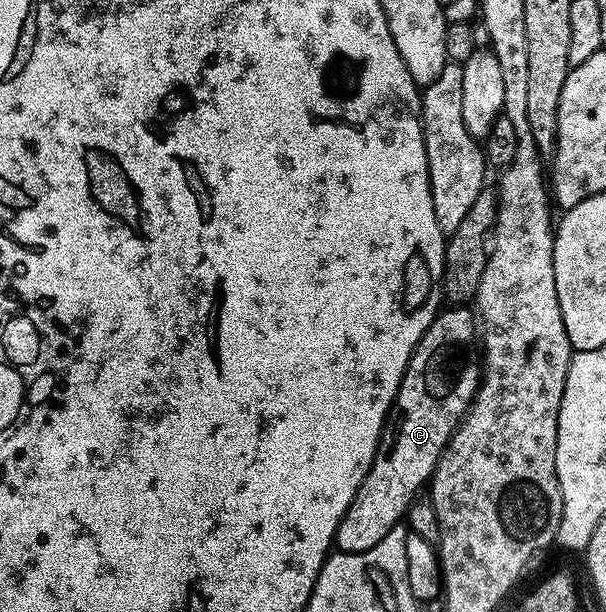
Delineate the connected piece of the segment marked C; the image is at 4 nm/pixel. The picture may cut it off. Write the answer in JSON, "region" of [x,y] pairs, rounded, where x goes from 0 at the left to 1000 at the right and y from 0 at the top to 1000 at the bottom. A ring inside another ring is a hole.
{"region":[[[734,502],[721,513],[721,520],[705,534],[695,557],[685,567],[678,587],[672,593],[672,606],[662,621],[655,650],[649,654],[645,680],[637,693],[629,721],[622,725],[622,742],[616,752],[616,765],[599,783],[579,828],[566,842],[556,863],[554,895],[566,904],[606,900],[639,874],[639,868],[663,856],[682,820],[690,817],[688,804],[710,791],[715,773],[721,766],[724,750],[748,716],[761,686],[767,681],[774,662],[787,649],[787,636],[794,631],[794,605],[797,577],[790,569],[790,531],[784,511],[774,502]]]}

